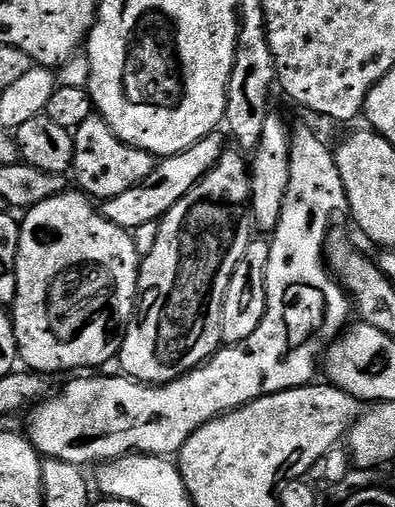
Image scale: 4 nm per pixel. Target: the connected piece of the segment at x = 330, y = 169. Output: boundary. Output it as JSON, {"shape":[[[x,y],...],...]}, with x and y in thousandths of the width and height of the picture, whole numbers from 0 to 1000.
{"shape":[[[762,250],[754,258],[749,252],[732,286],[727,389],[716,389],[716,420],[706,428],[706,444],[686,458],[681,471],[671,540],[676,609],[666,617],[666,633],[656,633],[656,649],[646,649],[646,657],[635,657],[635,665],[625,665],[613,677],[562,682],[524,714],[430,755],[349,755],[344,748],[329,748],[306,736],[266,740],[258,748],[177,746],[185,750],[147,779],[127,777],[106,785],[71,813],[68,856],[84,880],[106,899],[197,917],[218,917],[233,905],[273,909],[339,893],[438,901],[532,828],[572,819],[580,811],[600,811],[635,791],[663,787],[668,779],[785,761],[800,750],[792,746],[808,740],[808,710],[886,635],[884,578],[833,533],[823,501],[823,481],[838,454],[833,438],[851,416],[871,418],[876,408],[878,381],[868,373],[868,349],[858,349],[851,304],[818,276],[803,274],[787,252]]]}

